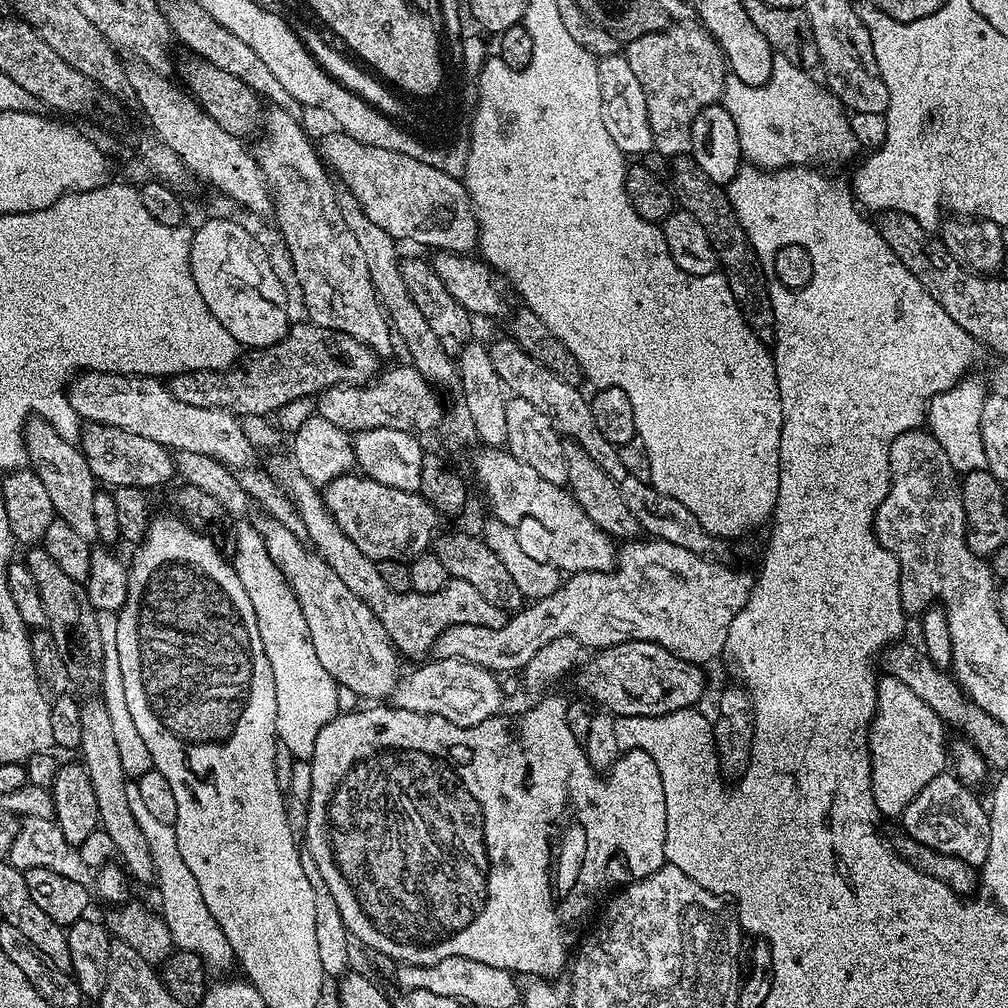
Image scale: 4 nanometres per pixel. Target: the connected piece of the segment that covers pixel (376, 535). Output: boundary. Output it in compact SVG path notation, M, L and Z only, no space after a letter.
M349 474L334 478L329 484L323 485L322 497L334 522L342 526L346 538L350 538L350 542L354 542L354 546L358 546L358 550L362 550L362 554L366 554L371 560L411 562L416 557L425 555L433 547L434 537L438 532L438 514L430 506L430 502L426 502L423 496L415 492L394 490L394 486L382 486L382 482L374 482L363 474Z

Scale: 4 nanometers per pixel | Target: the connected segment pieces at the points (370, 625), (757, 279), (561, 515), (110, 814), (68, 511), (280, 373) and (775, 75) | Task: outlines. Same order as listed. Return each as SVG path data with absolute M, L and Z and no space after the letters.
M264 518L258 524L270 558L280 567L280 573L296 595L314 642L314 652L321 659L322 666L326 666L326 672L333 676L345 693L365 696L368 702L387 701L402 675L402 667L396 645L392 643L390 634L386 634L386 626L382 626L374 610L370 610L370 606L366 606L358 594L351 592L346 582L334 574L334 570L330 570L319 552L309 547L303 539L300 541L292 530L289 525L271 518Z
M679 155L671 161L671 164L670 187L675 203L683 211L694 214L694 218L698 218L702 230L706 230L706 238L710 238L710 242L714 246L719 271L723 272L726 282L730 286L730 294L734 294L734 302L738 302L738 306L744 312L750 330L754 330L754 334L762 341L775 341L776 327L774 326L772 299L770 294L764 291L760 259L746 230L742 230L742 222L738 222L738 218L730 206L730 198L725 185L714 182L714 178L707 176L703 172L702 166L698 166L698 162L692 160L691 155Z
M480 448L481 452L476 456L476 480L480 483L482 491L488 495L490 503L496 507L495 519L506 522L506 526L513 528L518 534L518 542L522 545L522 551L530 554L537 562L546 562L559 568L561 573L574 572L606 572L616 564L617 545L613 537L608 536L582 510L582 506L572 497L571 491L565 485L546 482L526 462L518 462L507 450Z
M103 699L84 700L82 710L82 742L78 749L79 759L84 769L90 774L90 782L94 786L94 798L98 798L100 811L100 828L110 836L116 847L115 855L119 863L126 869L133 881L141 880L151 885L156 879L154 858L150 854L150 846L146 838L142 838L142 830L138 830L138 822L134 822L134 813L130 811L126 790L130 777L122 770L122 757L118 754L118 741L114 739L114 722L110 722L108 707Z
M32 418L24 426L24 448L28 451L28 464L32 471L38 474L38 478L42 478L42 486L46 486L50 502L54 502L57 517L66 522L81 538L86 538L89 542L95 541L98 525L94 518L94 494L98 491L98 481L79 447L73 441L62 438L62 434L58 434L53 424L46 423L42 418Z
M311 322L303 323L293 323L288 333L278 342L274 342L274 346L245 351L231 368L220 368L216 372L214 370L190 370L167 377L166 383L170 394L174 394L178 402L186 402L186 406L221 408L231 412L237 418L245 416L268 418L279 412L285 404L313 397L323 392L325 388L332 388L335 384L367 384L381 371L381 361L376 353L367 348L358 338L323 328Z
M776 54L772 57L770 78L758 86L749 86L736 77L729 77L724 83L720 102L730 114L737 127L740 152L743 159L767 171L779 168L810 166L820 160L848 160L860 145L851 129L849 115L839 98L829 92L819 79L815 80L811 71L802 69L790 58Z

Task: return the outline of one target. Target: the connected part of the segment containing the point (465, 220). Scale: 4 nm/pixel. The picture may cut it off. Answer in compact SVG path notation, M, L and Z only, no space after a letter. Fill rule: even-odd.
M333 130L318 144L318 151L335 179L340 179L346 191L358 198L362 210L366 210L366 218L370 218L374 226L382 226L393 240L413 240L431 250L461 254L471 253L477 247L480 228L476 225L476 213L457 177L448 176L407 154L368 146L339 130Z

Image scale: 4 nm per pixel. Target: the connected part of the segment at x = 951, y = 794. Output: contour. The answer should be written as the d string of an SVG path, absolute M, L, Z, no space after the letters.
M945 774L934 778L906 806L902 823L909 837L919 843L932 847L943 855L957 856L964 863L973 866L982 866L990 850L990 818L988 808L980 805L980 800L975 796L973 789L957 780L955 775Z

